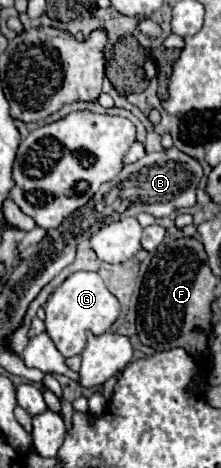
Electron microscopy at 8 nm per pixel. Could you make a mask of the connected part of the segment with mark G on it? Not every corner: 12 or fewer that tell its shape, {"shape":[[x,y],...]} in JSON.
{"shape":[[96,272],[70,274],[48,298],[46,332],[64,358],[106,332],[118,298]]}

